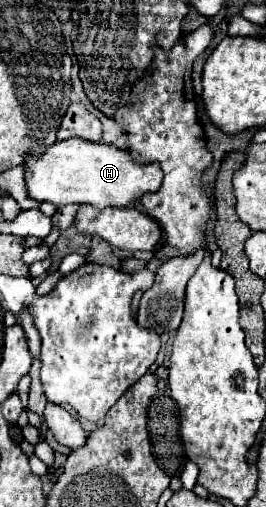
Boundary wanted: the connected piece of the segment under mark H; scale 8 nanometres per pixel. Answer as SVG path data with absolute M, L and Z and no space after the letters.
M69 138L63 142L55 142L45 148L43 154L25 154L25 186L29 198L37 202L51 202L55 206L67 204L89 204L97 210L107 206L131 206L145 192L155 192L161 184L161 168L159 164L137 164L123 150L87 142L81 138Z

